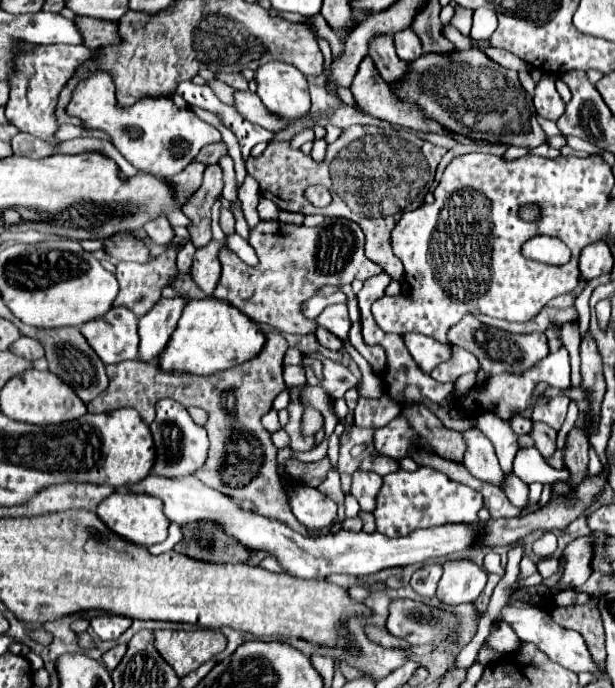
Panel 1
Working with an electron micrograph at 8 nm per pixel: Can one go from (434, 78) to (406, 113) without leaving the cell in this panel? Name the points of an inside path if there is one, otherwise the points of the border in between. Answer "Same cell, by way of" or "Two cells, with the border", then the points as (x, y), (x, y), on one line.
Two cells, with the border (393, 88), (394, 92), (401, 99), (414, 103), (414, 106), (422, 109), (426, 116), (442, 123), (446, 130), (452, 131), (454, 134), (460, 134)

